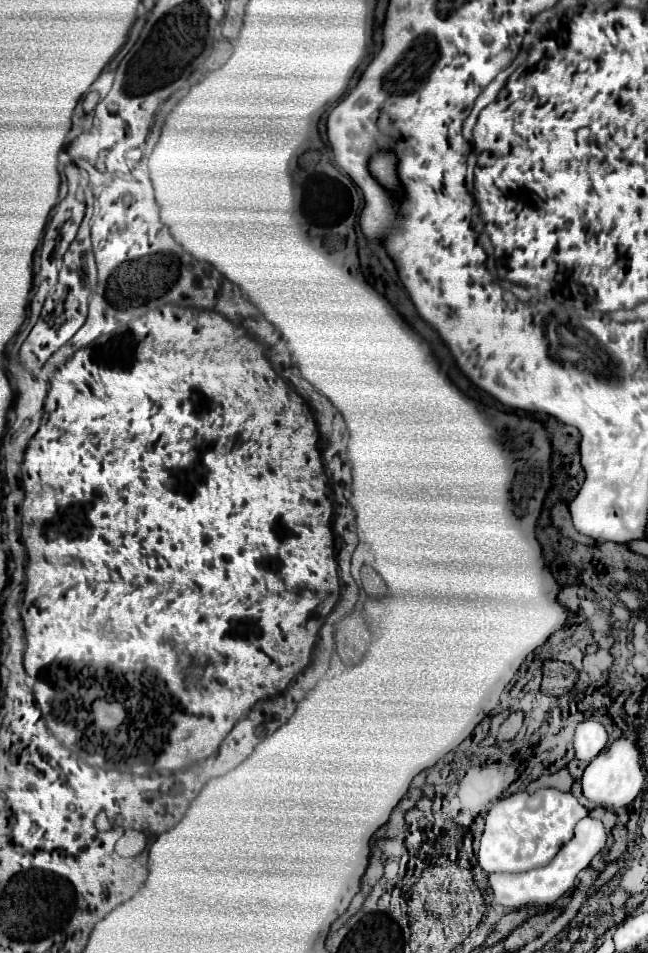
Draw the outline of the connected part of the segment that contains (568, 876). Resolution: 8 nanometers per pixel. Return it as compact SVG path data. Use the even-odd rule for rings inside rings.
M585 816L575 826L575 836L571 842L567 842L559 854L543 868L519 872L519 874L487 874L489 888L493 890L493 898L497 904L507 908L519 908L519 906L541 906L541 904L553 904L559 896L563 896L575 882L575 876L589 866L595 854L599 854L607 844L607 830L601 820L595 820L591 816Z

